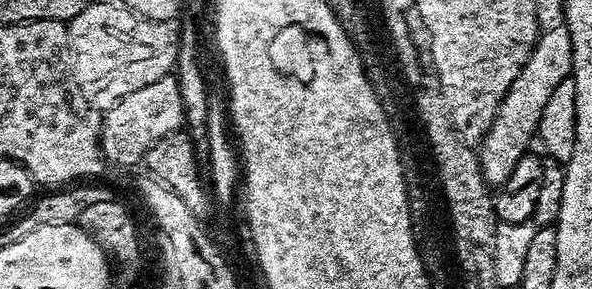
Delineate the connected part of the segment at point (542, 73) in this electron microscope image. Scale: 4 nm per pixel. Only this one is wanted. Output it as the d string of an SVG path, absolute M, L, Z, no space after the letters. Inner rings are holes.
M558 24L558 26L550 29L548 32L543 31L539 35L538 41L534 43L533 52L530 53L519 76L512 82L512 87L506 93L506 97L497 110L496 120L493 121L492 128L486 134L485 140L478 150L481 174L489 187L497 188L501 186L504 180L512 174L517 160L520 160L529 151L531 147L529 146L530 140L532 142L537 133L540 115L544 110L544 106L548 104L548 99L552 96L553 89L573 73L571 60L571 36L564 24Z

